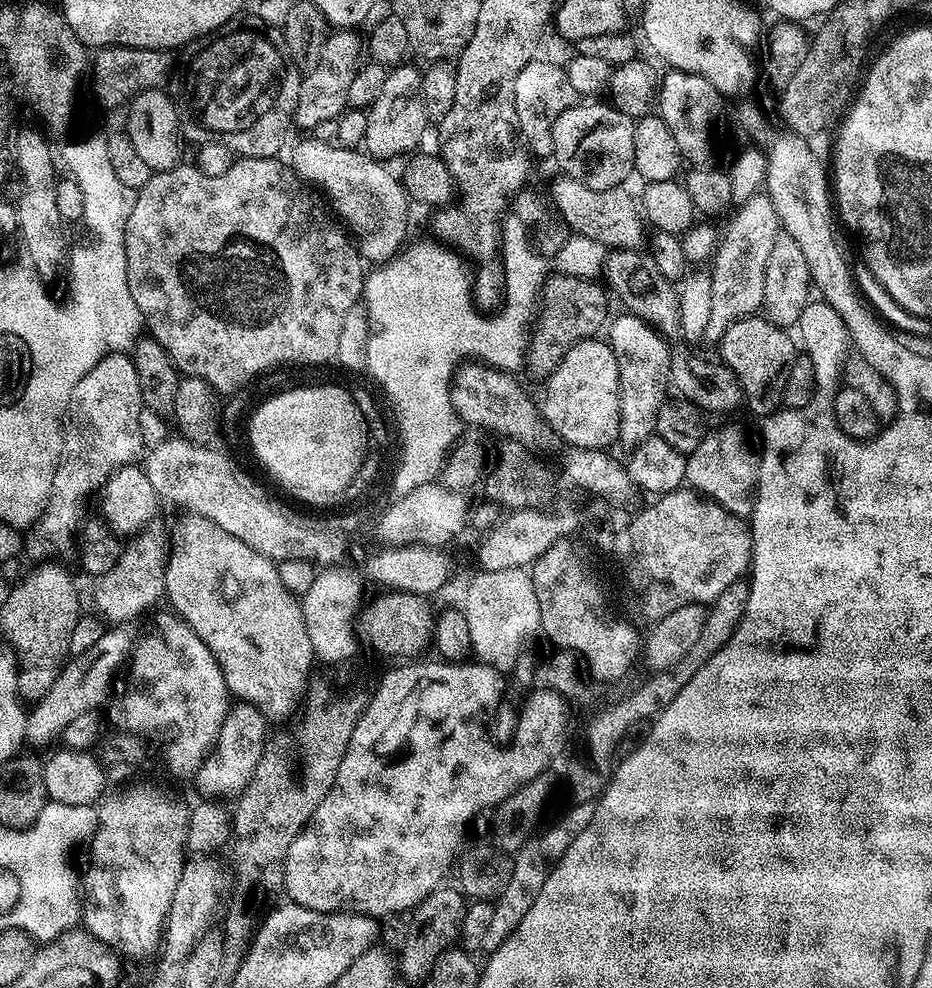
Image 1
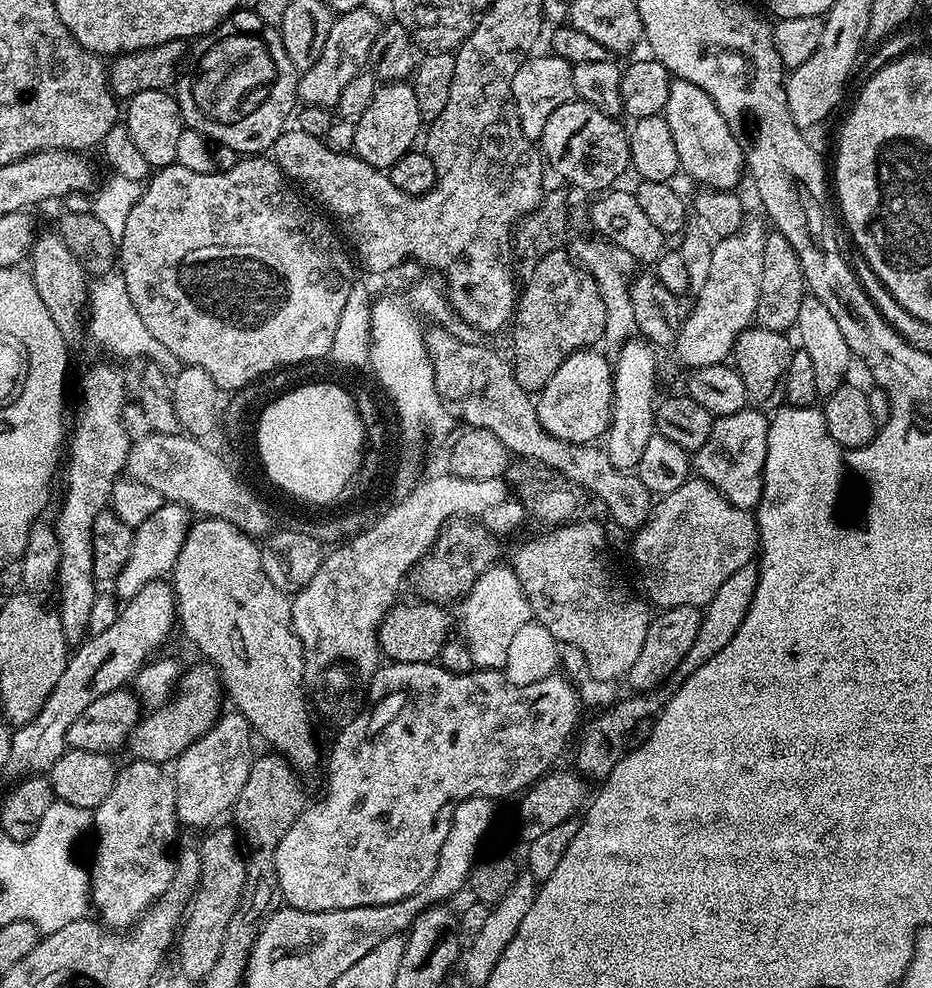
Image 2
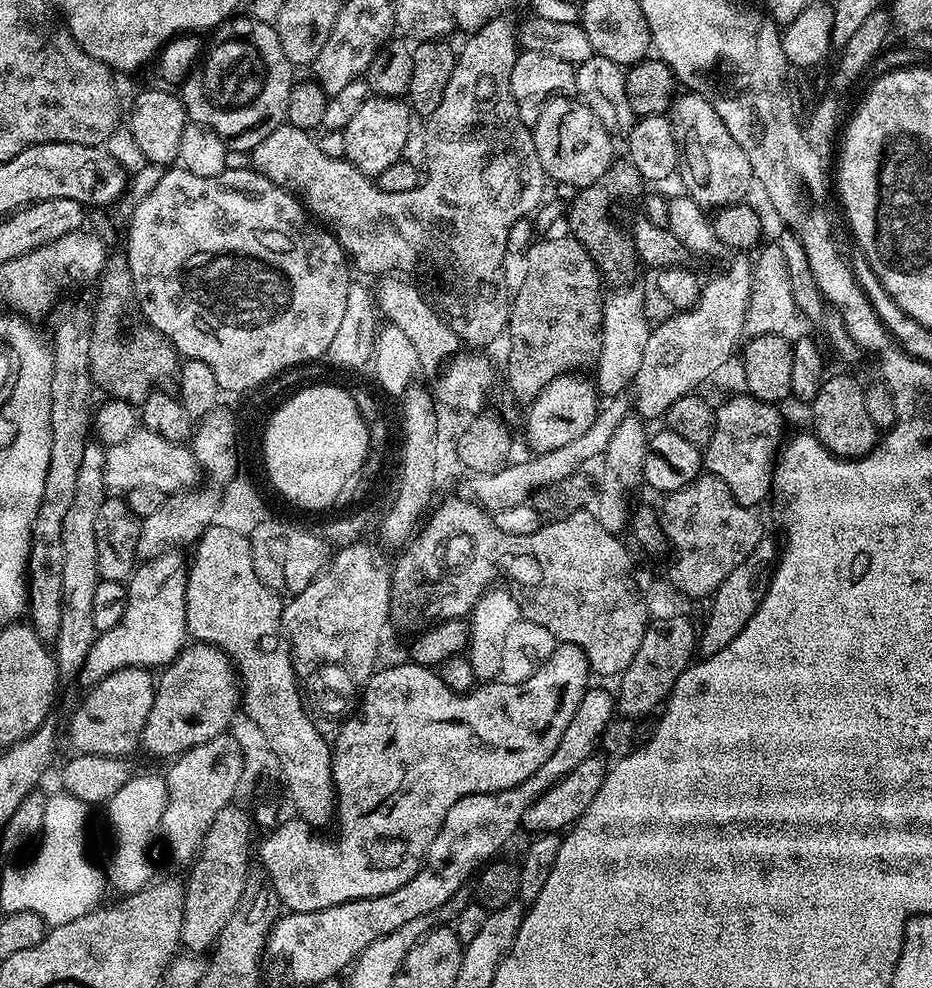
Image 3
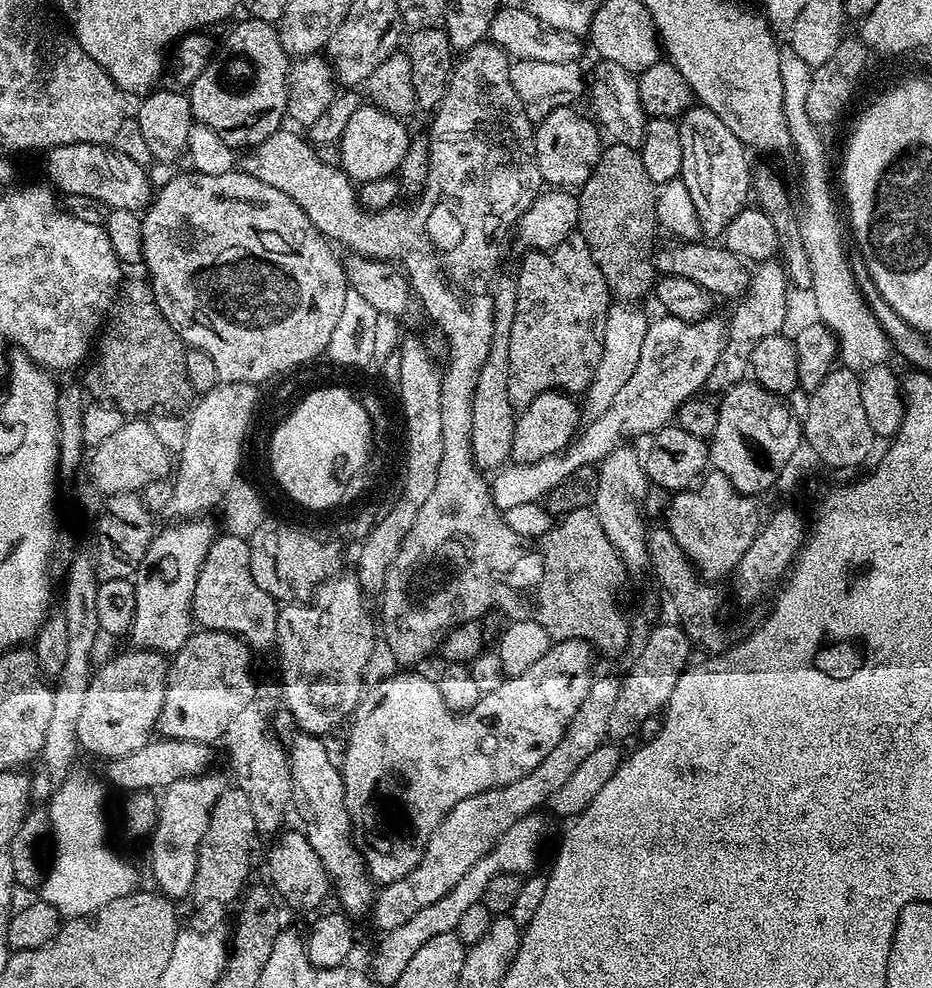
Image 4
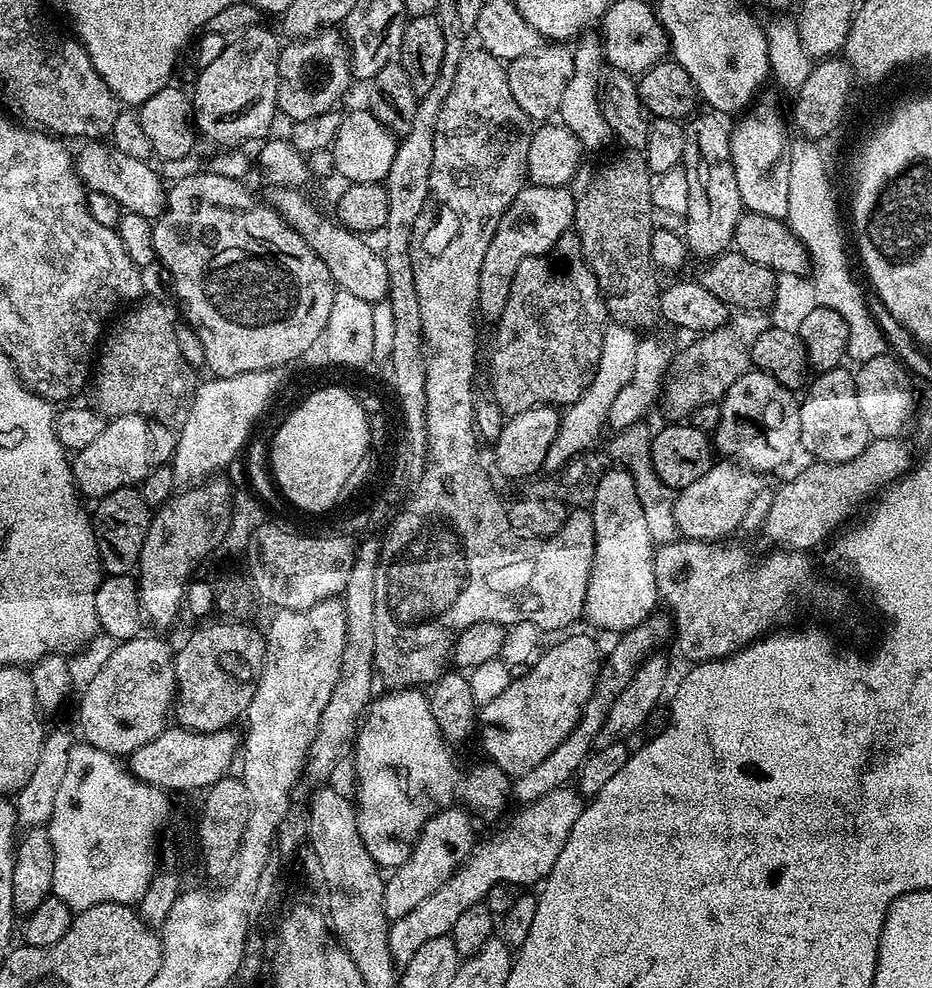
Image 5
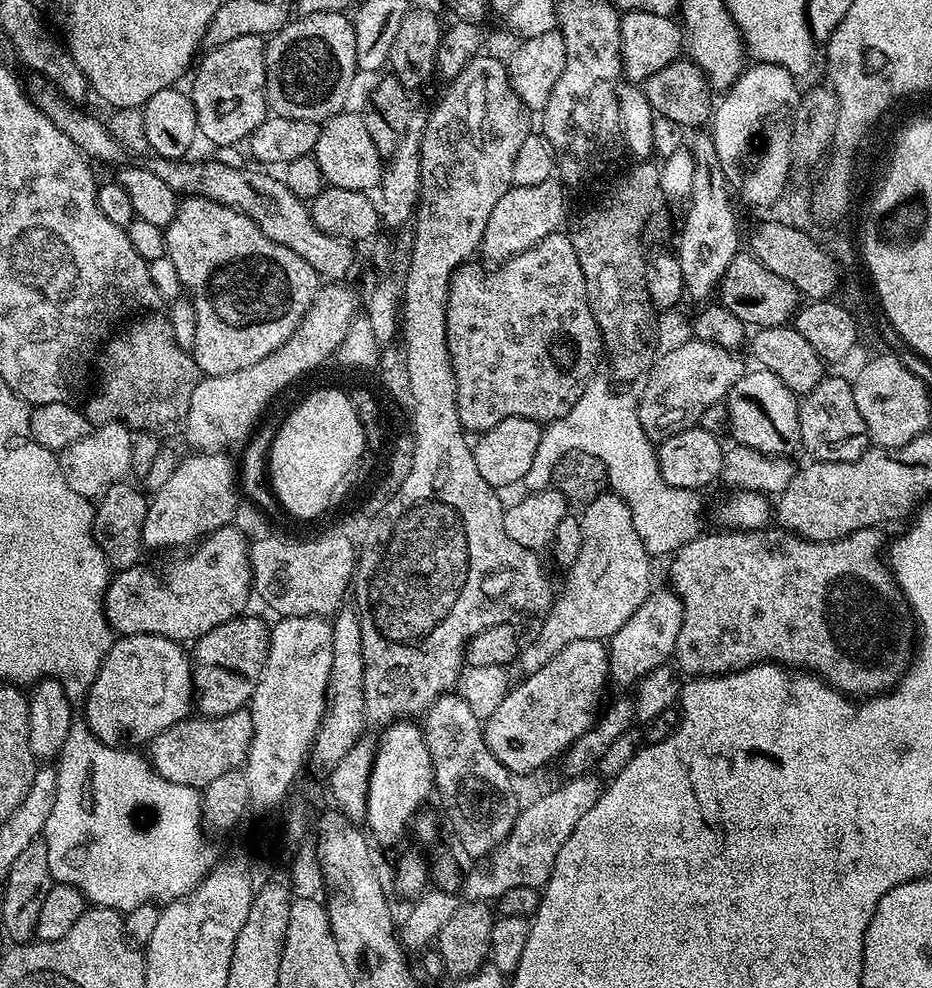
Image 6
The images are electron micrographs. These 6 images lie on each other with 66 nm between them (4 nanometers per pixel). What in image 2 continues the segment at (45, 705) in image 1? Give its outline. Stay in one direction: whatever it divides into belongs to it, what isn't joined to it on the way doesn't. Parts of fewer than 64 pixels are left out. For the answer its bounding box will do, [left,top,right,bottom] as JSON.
[2,579,177,778]

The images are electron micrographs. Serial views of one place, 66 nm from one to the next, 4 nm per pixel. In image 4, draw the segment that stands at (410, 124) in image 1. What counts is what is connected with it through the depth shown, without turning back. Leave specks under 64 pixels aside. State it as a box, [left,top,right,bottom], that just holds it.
[340,103,410,184]

